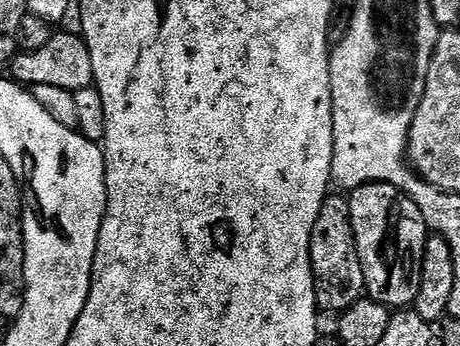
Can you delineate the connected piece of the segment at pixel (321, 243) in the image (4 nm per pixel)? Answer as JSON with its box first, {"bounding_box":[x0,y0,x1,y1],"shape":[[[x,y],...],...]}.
{"bounding_box":[311,195,364,315],"shape":[[[329,195],[317,223],[313,223],[311,270],[315,276],[315,303],[324,314],[341,315],[364,296],[363,268],[351,226],[351,203],[346,196]]]}

